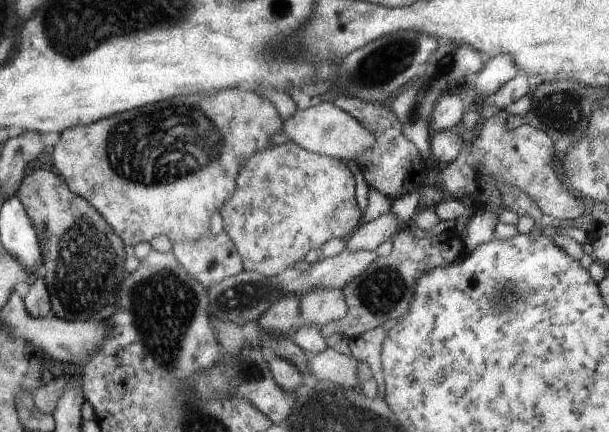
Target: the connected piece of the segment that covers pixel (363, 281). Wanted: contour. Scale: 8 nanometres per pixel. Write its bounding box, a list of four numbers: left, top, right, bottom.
[321,227,466,340]

